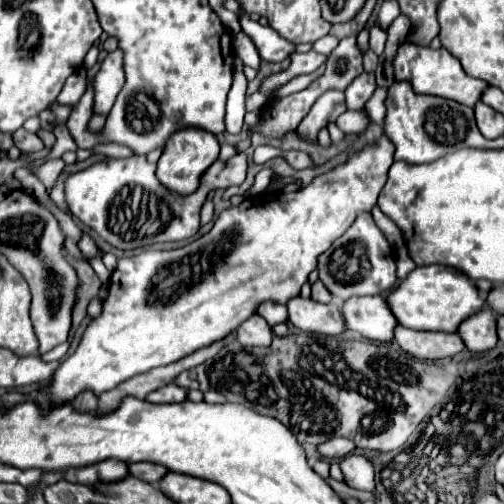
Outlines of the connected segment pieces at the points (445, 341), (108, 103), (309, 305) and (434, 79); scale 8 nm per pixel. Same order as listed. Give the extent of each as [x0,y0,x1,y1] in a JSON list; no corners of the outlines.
[[393,326,465,360],[93,50,125,114],[287,296,345,336],[393,42,487,106]]

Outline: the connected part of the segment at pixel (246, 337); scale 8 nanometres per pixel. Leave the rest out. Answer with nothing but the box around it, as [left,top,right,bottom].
[235,314,273,346]

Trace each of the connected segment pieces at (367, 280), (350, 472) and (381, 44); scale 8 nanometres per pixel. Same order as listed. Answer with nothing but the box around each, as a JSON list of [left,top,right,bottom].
[[317,212,397,300],[339,454,375,492],[369,27,387,55]]

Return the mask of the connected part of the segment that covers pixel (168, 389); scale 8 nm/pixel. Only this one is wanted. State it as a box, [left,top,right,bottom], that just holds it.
[145,384,187,404]

